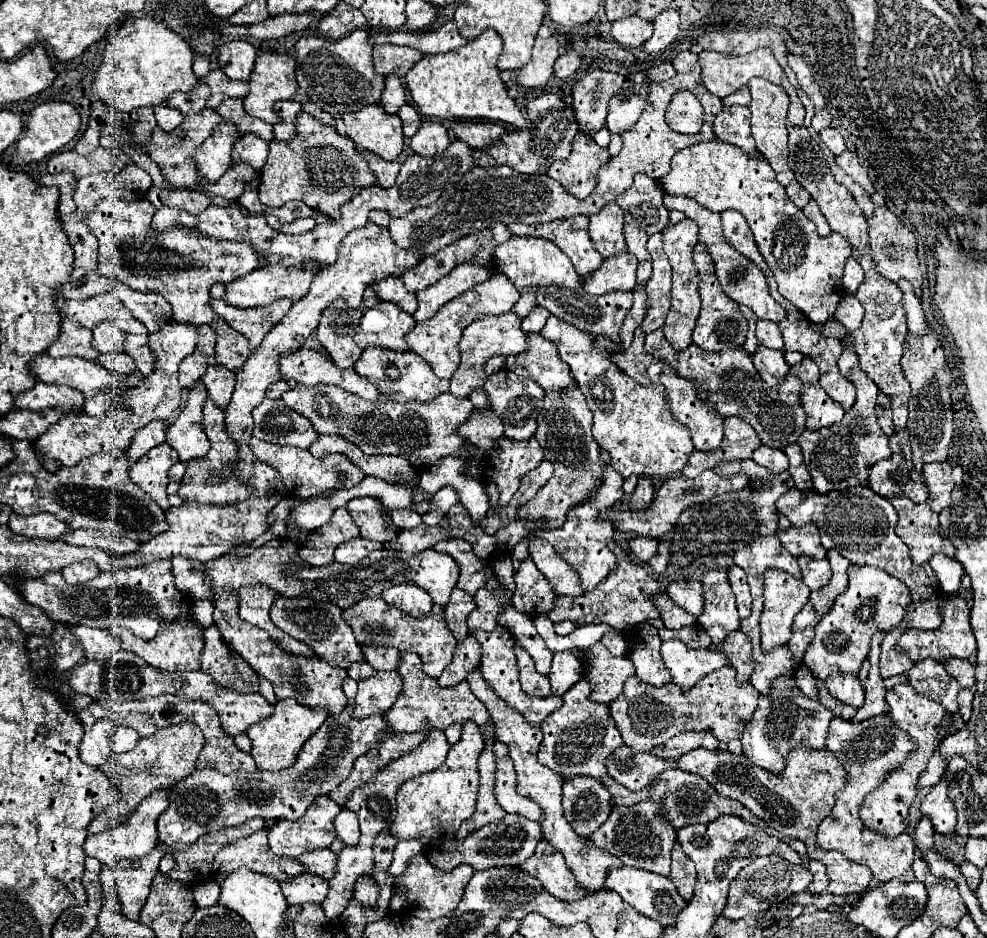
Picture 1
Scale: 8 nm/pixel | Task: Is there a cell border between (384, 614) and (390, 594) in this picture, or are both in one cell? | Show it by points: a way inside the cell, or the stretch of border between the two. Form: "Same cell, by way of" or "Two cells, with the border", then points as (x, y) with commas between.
Two cells, with the border (381, 595), (387, 604), (416, 617), (427, 614), (434, 604)

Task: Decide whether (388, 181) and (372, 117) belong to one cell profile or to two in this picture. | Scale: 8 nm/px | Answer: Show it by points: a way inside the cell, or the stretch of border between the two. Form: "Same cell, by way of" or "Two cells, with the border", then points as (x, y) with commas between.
Two cells, with the border (362, 151), (374, 152), (375, 154), (377, 154), (377, 156), (380, 156), (381, 158), (383, 158), (383, 160), (386, 161), (393, 161), (397, 159)

